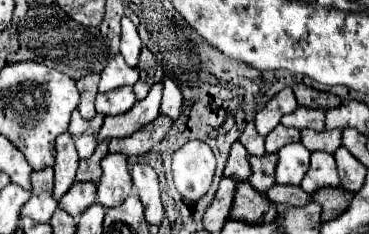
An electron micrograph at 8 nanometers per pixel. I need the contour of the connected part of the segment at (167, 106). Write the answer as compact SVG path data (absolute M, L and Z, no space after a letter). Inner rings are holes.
M168 77L162 79L162 103L160 103L160 115L172 117L176 119L180 115L182 109L182 93L176 87L174 81L170 81Z

